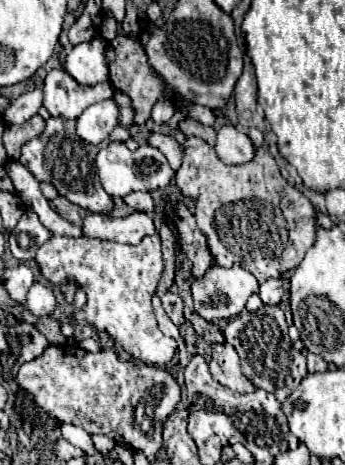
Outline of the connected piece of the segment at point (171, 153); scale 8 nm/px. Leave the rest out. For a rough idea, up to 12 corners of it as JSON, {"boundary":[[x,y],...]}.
{"boundary":[[159,136],[149,144],[167,156],[173,170],[181,166],[181,148],[171,136]]}

